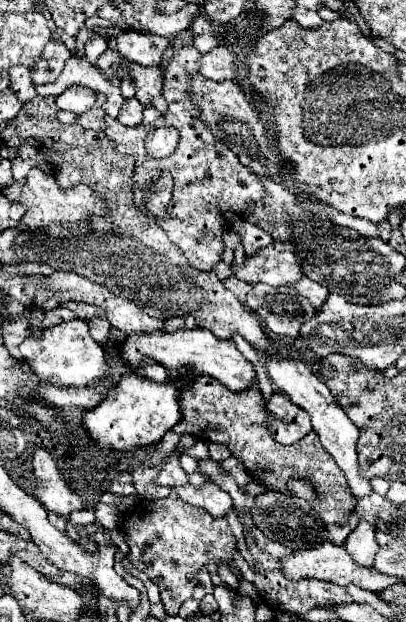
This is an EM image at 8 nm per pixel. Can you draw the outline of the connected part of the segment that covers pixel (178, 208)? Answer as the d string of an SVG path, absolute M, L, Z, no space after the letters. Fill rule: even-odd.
M183 31L176 36L183 46L174 48L174 55L165 70L162 95L168 103L168 108L159 122L161 126L175 126L179 130L177 150L171 156L161 158L161 160L145 158L143 138L147 136L151 126L145 126L145 124L123 126L119 120L113 120L109 116L105 116L105 136L109 138L109 142L115 144L115 150L119 150L119 154L127 154L127 156L131 154L139 158L137 164L143 166L143 170L135 170L135 176L133 176L133 194L137 194L135 196L137 208L141 208L139 198L145 192L147 184L155 180L161 174L161 170L169 170L173 174L175 186L173 186L171 202L167 206L167 214L163 218L159 216L151 216L151 218L155 218L155 222L161 228L165 228L169 238L179 246L179 250L185 254L185 258L191 262L193 268L211 270L221 260L221 252L223 252L221 230L227 226L227 222L231 224L237 218L245 218L247 200L263 198L265 188L261 180L255 178L255 174L247 166L243 166L239 158L235 158L235 152L227 150L227 146L223 146L223 142L219 142L197 118L195 104L187 98L187 78L191 74L191 64L197 64L201 54L191 45L190 32ZM205 210L209 210L211 216L207 216ZM213 210L217 210L221 216L219 214L213 216ZM201 230L207 230L209 234L205 242L197 242L197 232Z

